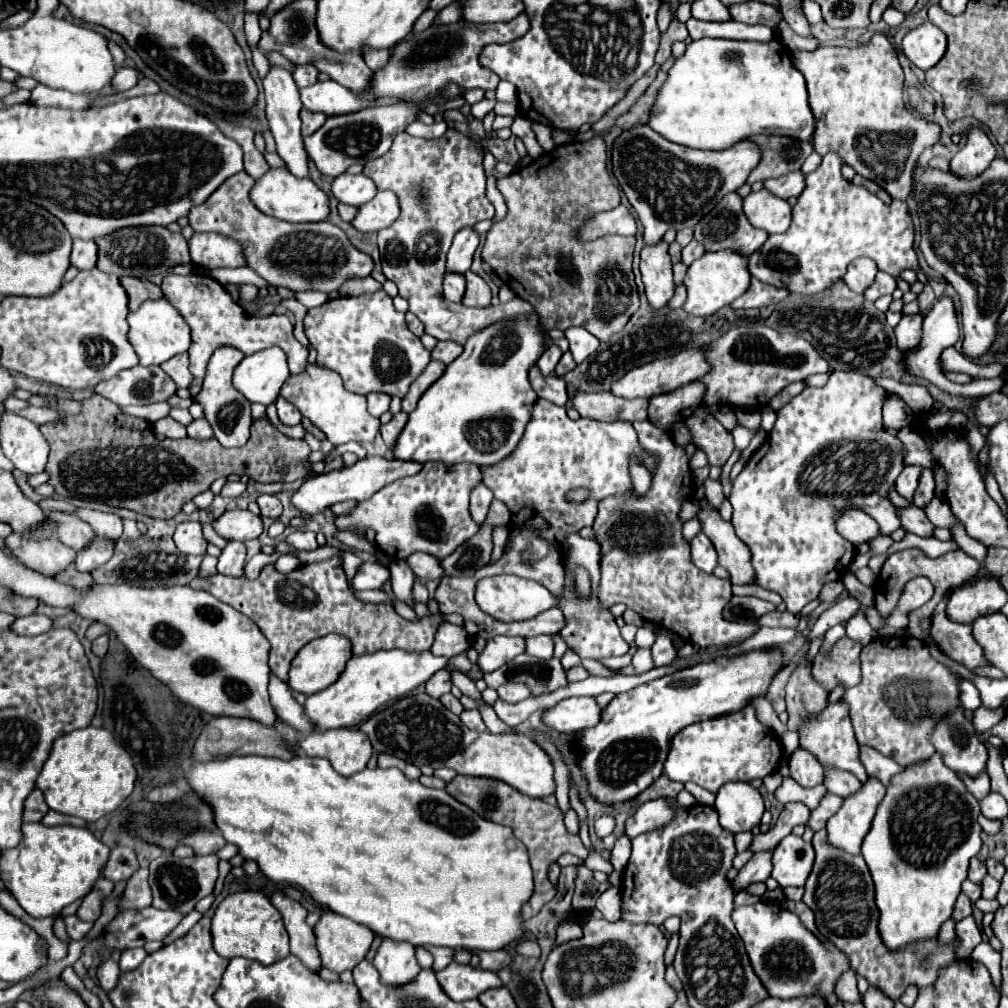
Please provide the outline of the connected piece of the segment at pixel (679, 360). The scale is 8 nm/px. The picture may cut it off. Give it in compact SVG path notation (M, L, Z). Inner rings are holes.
M686 349L680 351L676 355L670 355L666 359L654 359L642 367L634 367L630 373L626 373L622 379L618 379L612 387L610 393L624 397L624 399L638 399L638 397L654 397L654 395L662 395L666 391L672 391L674 387L692 383L696 379L700 379L702 375L706 375L708 371L708 363L704 359L704 351L702 349Z

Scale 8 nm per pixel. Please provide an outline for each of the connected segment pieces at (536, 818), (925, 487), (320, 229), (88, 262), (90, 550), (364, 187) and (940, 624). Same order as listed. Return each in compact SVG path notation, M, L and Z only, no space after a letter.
M456 775L446 785L446 791L454 799L458 799L466 807L470 807L474 813L478 813L480 817L510 827L512 833L526 845L528 855L530 855L530 865L534 871L534 893L528 899L528 903L522 907L522 913L520 913L522 919L530 919L530 917L538 915L538 911L556 895L554 885L548 881L548 867L562 853L572 853L572 855L578 855L580 859L586 859L586 855L588 855L580 837L568 833L568 829L564 825L564 813L558 807L552 807L542 799L532 799L528 795L522 795L520 791L510 787L508 783L502 783L502 781L496 781L490 777Z
M924 469L922 471L914 497L916 499L912 503L916 503L918 507L924 507L934 497L934 475L932 475L932 469Z
M240 171L232 175L206 199L206 203L192 207L188 213L190 227L198 233L222 233L242 243L246 261L274 287L286 287L292 291L336 291L344 281L352 277L368 277L374 269L370 255L358 251L346 237L346 233L326 221L320 223L286 223L272 219L258 211L250 203L250 187L254 179Z
M74 239L72 241L70 263L74 267L78 267L80 271L94 269L96 267L96 259L98 259L98 247L96 247L94 241L82 241L82 239Z
M94 539L94 543L90 543L90 547L86 547L86 551L80 551L76 557L76 569L82 573L90 573L94 569L98 569L100 565L104 565L110 557L112 557L112 543L104 541L104 539Z
M342 173L332 181L332 193L340 203L360 207L366 201L374 199L378 189L374 187L374 181L362 173L360 175Z
M944 597L932 613L930 635L940 647L940 651L948 655L952 661L964 665L968 671L990 665L990 661L984 657L982 647L976 643L972 635L972 625L950 621L946 613L946 605L948 605L948 597Z

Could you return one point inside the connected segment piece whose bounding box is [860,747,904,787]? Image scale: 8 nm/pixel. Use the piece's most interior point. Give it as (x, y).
(876, 764)

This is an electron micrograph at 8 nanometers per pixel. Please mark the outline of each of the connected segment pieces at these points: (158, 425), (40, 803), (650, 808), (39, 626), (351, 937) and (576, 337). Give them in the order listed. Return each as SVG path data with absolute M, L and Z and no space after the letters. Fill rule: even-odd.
M164 417L164 419L158 419L154 423L154 431L158 435L164 435L164 437L170 437L170 439L180 439L180 437L186 437L186 427L176 423L174 419L170 417Z
M34 789L34 791L26 797L26 801L24 801L22 819L24 819L24 821L40 821L46 813L48 813L48 807L46 807L44 795L42 795L40 789Z
M654 799L654 801L640 805L638 811L626 819L624 833L632 841L634 837L638 837L646 831L654 831L654 829L666 825L672 817L674 817L674 811L668 807L668 803L664 799Z
M26 615L26 617L18 617L14 623L12 623L12 631L16 635L40 635L42 631L48 631L52 627L52 619L46 617L46 615Z
M332 911L322 913L318 925L314 927L318 951L324 967L342 973L354 969L368 953L374 933L360 923L350 923Z
M570 327L570 329L566 329L566 339L570 341L570 353L574 355L576 363L582 363L600 345L600 341L594 335L590 335L584 327Z

